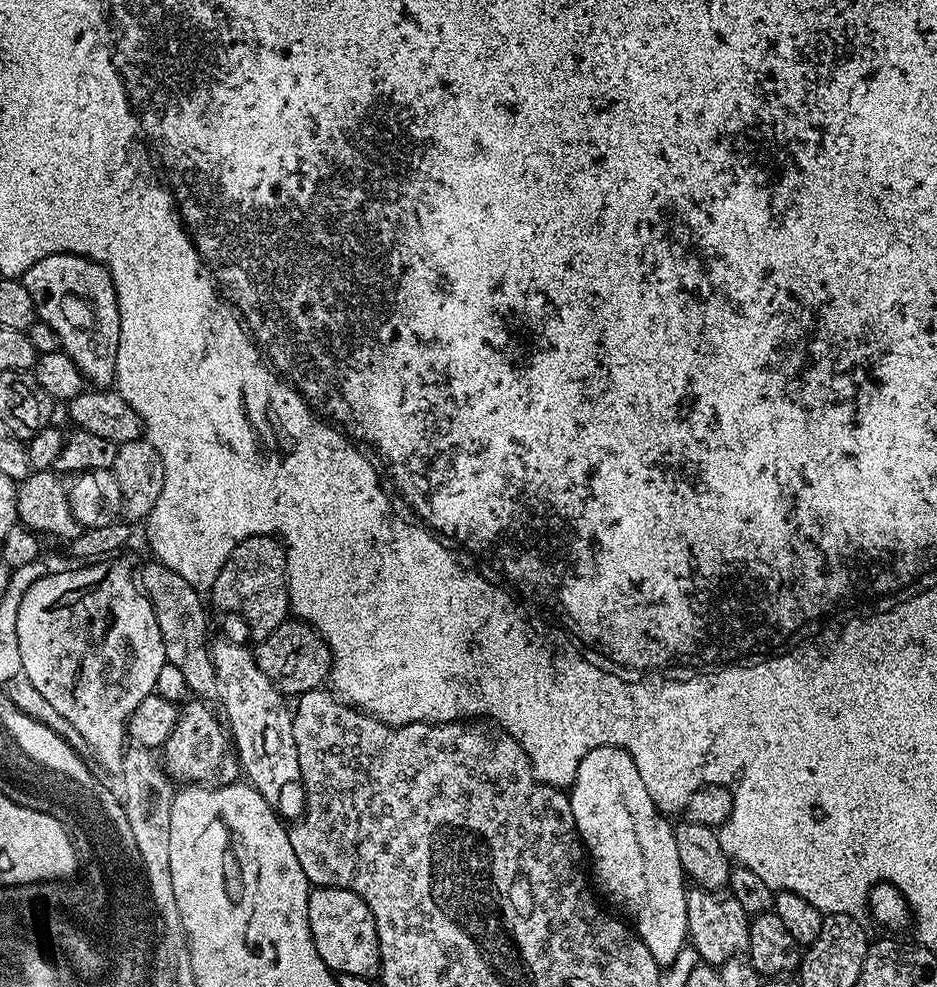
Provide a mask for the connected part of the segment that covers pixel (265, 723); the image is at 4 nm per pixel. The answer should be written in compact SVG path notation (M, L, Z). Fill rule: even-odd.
M220 640L211 645L210 655L213 670L216 671L215 695L220 695L220 704L229 729L237 728L244 736L256 736L268 732L276 724L276 716L287 721L290 716L289 705L284 705L285 697L276 689L272 679L258 666L253 649L243 648L240 644L227 644ZM228 715L228 720L227 716Z

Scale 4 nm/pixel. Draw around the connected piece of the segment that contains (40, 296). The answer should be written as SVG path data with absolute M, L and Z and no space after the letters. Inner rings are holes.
M49 252L46 258L34 262L22 277L34 306L38 320L50 326L58 338L64 353L78 366L85 381L97 389L104 390L117 379L120 358L120 305L118 294L112 285L112 274L97 260L89 260L87 255L75 252Z

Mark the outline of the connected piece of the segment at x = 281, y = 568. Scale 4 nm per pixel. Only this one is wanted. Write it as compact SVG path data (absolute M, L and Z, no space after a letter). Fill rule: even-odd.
M257 534L246 538L241 544L236 545L236 548L226 558L226 562L220 565L220 571L216 573L215 580L211 581L211 588L213 602L228 612L237 612L244 619L249 634L254 638L253 641L259 642L266 639L283 620L289 619L290 616L288 571L283 544L268 534Z

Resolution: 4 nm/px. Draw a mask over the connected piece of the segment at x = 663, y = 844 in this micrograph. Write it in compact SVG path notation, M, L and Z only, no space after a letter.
M595 748L594 750L590 750L587 752L582 759L580 759L580 765L576 767L576 777L572 779L570 785L570 799L572 801L572 813L574 814L574 822L576 823L577 833L582 841L583 847L586 849L587 859L590 861L590 872L596 875L596 880L601 884L602 887L605 888L606 891L609 892L610 895L613 896L614 899L617 900L618 903L621 904L622 907L628 911L627 919L630 921L631 927L634 929L637 936L639 936L640 941L646 946L646 950L650 950L650 954L654 954L654 958L656 959L656 963L661 966L667 966L667 964L672 964L676 959L680 956L680 951L683 950L684 944L686 948L686 941L688 940L688 915L686 914L686 898L688 897L688 893L686 891L686 877L684 874L684 867L682 866L682 862L678 858L678 846L674 842L674 834L672 833L673 825L671 823L667 824L666 821L660 817L661 809L658 807L657 801L653 800L652 796L646 790L646 785L642 783L642 774L638 774L638 766L634 766L634 762L630 758L630 754L625 752L623 748Z

